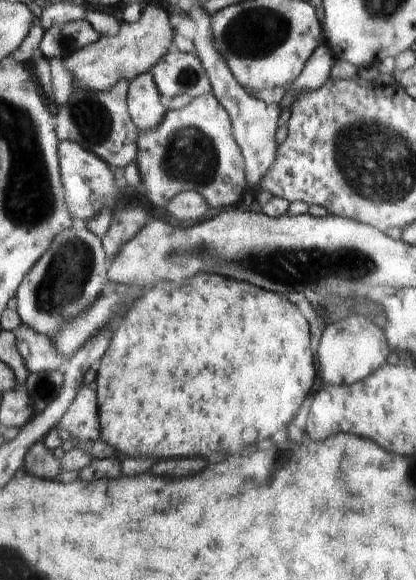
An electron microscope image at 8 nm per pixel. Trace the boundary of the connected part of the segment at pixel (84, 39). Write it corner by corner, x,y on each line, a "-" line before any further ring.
84,19
51,26
43,32
39,45
43,55
49,58
66,58
80,47
96,42
101,37

